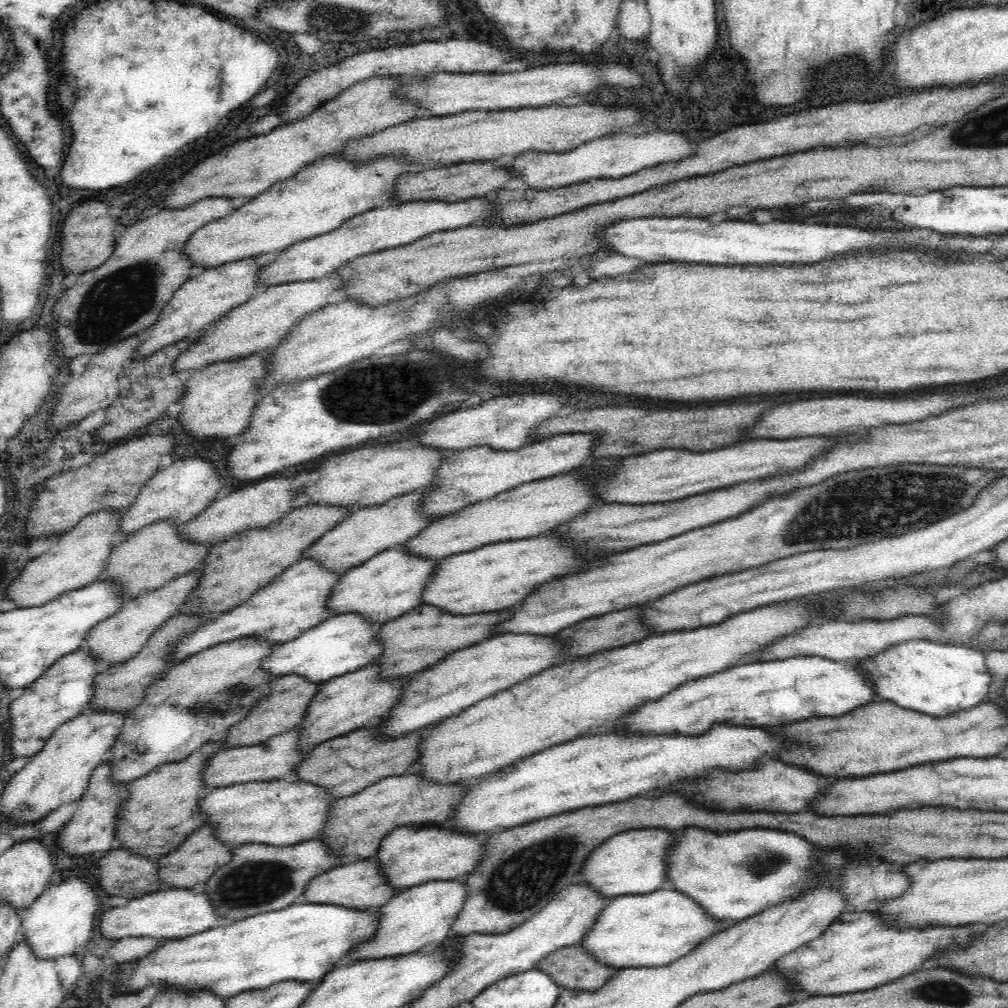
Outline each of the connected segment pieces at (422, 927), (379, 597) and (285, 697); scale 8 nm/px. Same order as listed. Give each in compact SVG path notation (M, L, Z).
M463 878L454 880L429 880L428 882L404 889L380 909L380 928L376 936L368 942L356 946L344 960L377 959L387 956L410 954L439 945L446 941L452 924L468 898L468 885Z
M406 545L379 552L343 574L340 583L334 588L329 608L333 610L333 615L360 612L380 624L394 620L423 605L425 589L438 571L438 562L440 559L414 553Z
M294 673L276 677L272 682L270 694L260 704L256 704L252 708L252 712L245 720L234 724L226 732L226 743L232 747L259 745L262 742L266 742L268 738L272 738L272 736L284 734L286 731L298 727L298 724L306 719L309 712L306 708L308 708L308 704L312 701L316 692L320 690L321 684L308 681L302 675Z

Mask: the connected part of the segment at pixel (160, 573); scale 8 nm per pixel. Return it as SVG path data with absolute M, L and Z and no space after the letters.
M162 519L116 543L108 560L108 568L100 580L117 580L125 586L124 598L136 596L142 590L156 590L179 575L200 569L208 558L208 550L209 545L184 537L180 524L174 523L174 519Z

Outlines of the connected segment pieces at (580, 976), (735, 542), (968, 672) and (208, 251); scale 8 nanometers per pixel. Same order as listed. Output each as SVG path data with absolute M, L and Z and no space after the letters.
M574 945L548 954L538 969L550 975L561 989L596 992L604 988L620 968L600 961L584 946Z
M890 464L886 468L861 468L839 472L819 483L796 487L792 493L768 495L761 503L746 509L746 512L738 516L698 527L660 542L631 548L628 552L612 556L610 560L602 560L600 564L584 568L585 572L543 585L534 595L528 596L526 601L512 608L515 610L512 618L498 624L494 634L528 632L541 636L556 635L563 628L576 624L579 620L634 605L644 606L659 600L660 596L710 577L741 572L801 552L852 548L858 544L894 538L904 532L920 530L928 524L940 522L970 508L979 492L1002 477L1004 473L998 473L996 469L938 464Z
M926 640L902 642L874 658L866 658L860 666L870 674L878 696L934 718L981 706L988 700L991 688L992 673L985 665L984 654L967 645L938 644Z
M340 152L328 153L302 168L294 179L245 200L228 216L196 230L184 251L195 266L208 269L249 256L284 251L302 240L336 230L358 213L394 202L399 179L403 174L420 169L420 164L412 164L402 153L386 153L367 161L354 161Z

